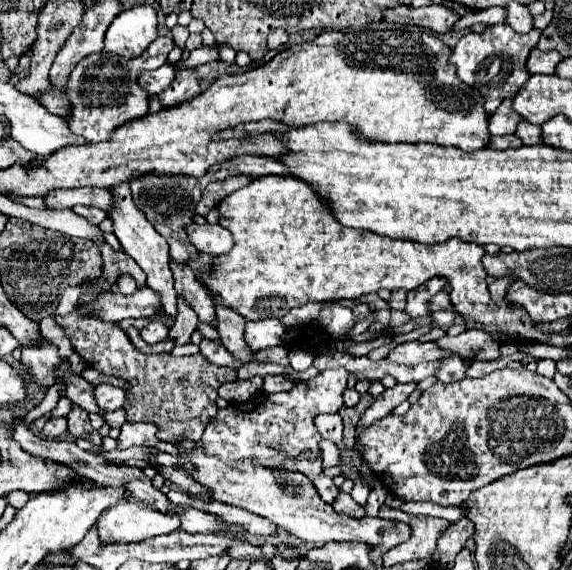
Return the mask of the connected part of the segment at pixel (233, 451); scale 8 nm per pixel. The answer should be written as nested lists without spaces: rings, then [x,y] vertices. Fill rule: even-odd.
[[[327,369],[311,381],[301,381],[289,391],[281,393],[259,393],[245,403],[231,403],[219,409],[203,431],[201,443],[209,455],[223,461],[251,459],[259,461],[263,467],[283,469],[283,461],[299,457],[299,453],[309,453],[307,459],[317,459],[321,453],[321,435],[315,429],[315,417],[321,413],[335,413],[343,407],[343,391],[347,389],[347,371]]]

